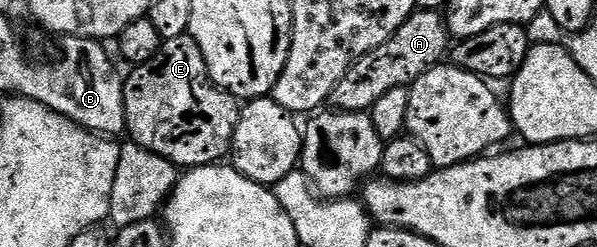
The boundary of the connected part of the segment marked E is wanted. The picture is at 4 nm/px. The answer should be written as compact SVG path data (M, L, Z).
M187 34L180 38L164 40L153 58L137 65L131 72L134 73L125 77L122 89L126 132L133 143L186 170L198 168L201 164L219 163L223 159L222 155L231 151L240 115L239 97L217 88L212 83L210 75L206 72L204 54L200 54L200 46L196 46L191 36Z

